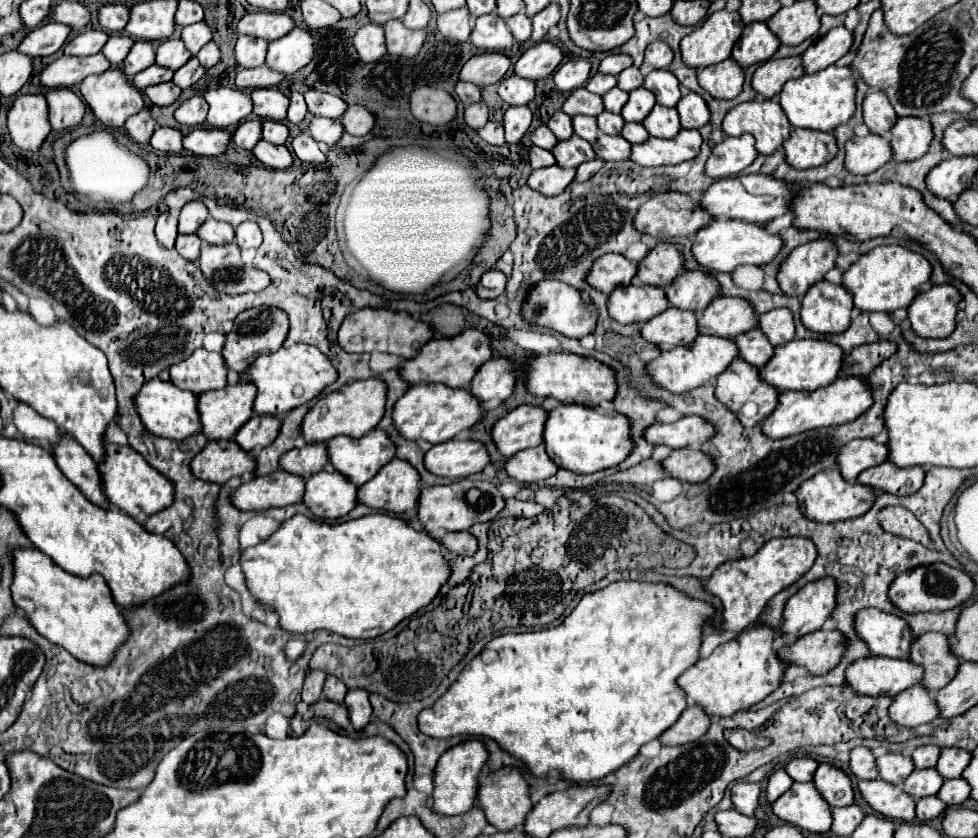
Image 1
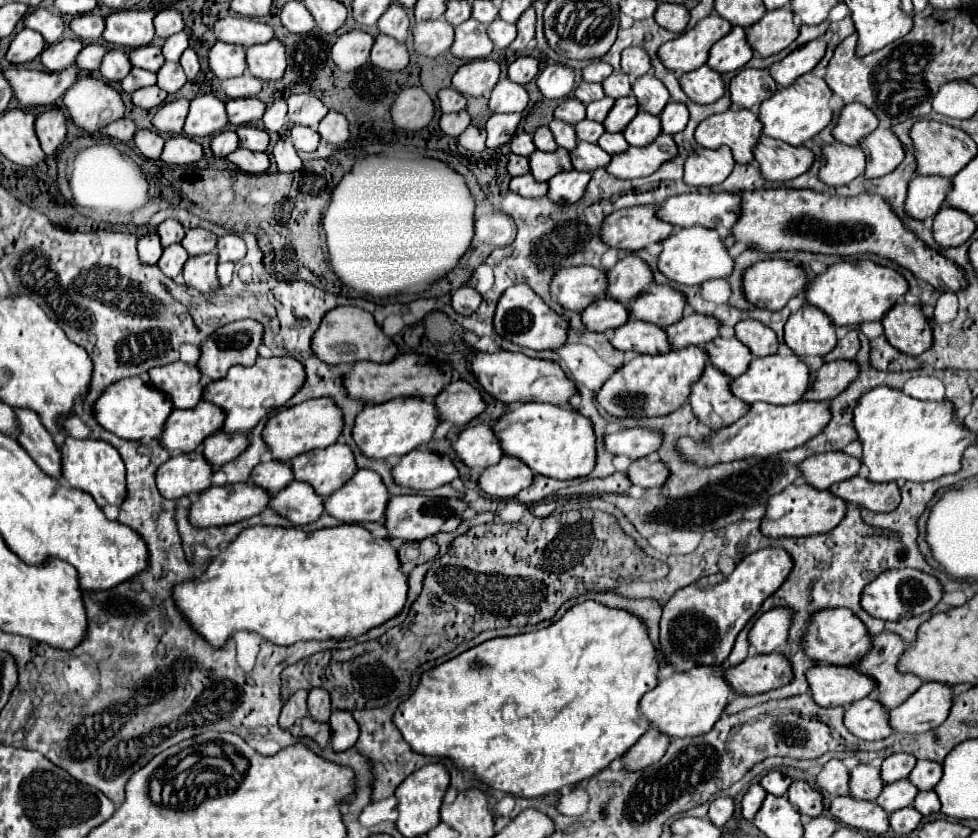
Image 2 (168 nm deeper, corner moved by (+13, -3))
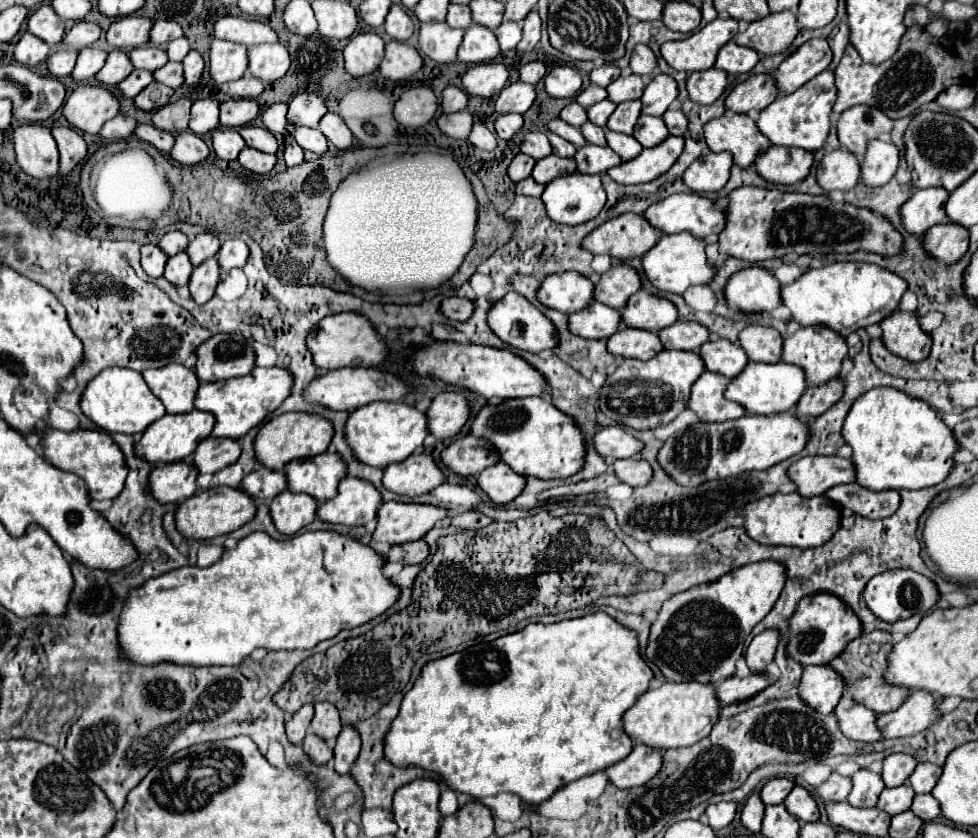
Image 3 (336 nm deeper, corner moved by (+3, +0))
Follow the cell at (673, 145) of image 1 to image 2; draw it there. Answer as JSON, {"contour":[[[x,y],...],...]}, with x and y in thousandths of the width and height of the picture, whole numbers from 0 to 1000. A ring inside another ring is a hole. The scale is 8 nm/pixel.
{"contour":[[[676,159],[666,173],[643,175],[639,183],[627,185],[621,204],[633,214],[651,214],[670,206],[680,192],[692,187],[692,173],[686,161]]]}

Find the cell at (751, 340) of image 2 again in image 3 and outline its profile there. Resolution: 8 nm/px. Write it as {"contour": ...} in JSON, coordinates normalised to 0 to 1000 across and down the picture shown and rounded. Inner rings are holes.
{"contour":[[[764,389],[756,399],[756,411],[766,430],[784,434],[792,434],[801,418],[799,399],[786,389]]]}

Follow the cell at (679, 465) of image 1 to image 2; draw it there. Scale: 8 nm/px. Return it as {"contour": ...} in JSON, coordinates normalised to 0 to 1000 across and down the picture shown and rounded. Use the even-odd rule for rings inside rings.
{"contour":[[[664,545],[647,550],[647,555],[641,560],[641,567],[647,579],[660,581],[660,584],[678,581],[678,574],[682,574],[682,569],[686,569],[686,564],[682,564],[682,555],[678,555],[678,550],[664,548]]]}

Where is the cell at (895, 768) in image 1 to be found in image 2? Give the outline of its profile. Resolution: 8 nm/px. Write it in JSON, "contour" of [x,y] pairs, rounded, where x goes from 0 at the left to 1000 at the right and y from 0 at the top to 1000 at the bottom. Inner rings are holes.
{"contour":[[[876,913],[870,920],[870,949],[884,956],[895,956],[903,942],[899,918],[893,913]]]}

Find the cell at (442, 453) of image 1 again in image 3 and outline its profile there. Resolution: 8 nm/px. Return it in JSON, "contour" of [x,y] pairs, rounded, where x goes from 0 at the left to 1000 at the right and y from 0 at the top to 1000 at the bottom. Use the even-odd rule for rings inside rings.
{"contour":[[[420,542],[412,551],[396,556],[390,575],[394,585],[424,594],[453,578],[455,570],[439,542]]]}

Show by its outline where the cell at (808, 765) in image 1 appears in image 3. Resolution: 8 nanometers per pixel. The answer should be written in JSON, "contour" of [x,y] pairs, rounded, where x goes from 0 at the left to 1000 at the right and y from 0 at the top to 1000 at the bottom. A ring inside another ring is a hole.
{"contour":[[[788,928],[776,945],[776,952],[782,962],[801,959],[801,952],[811,943],[811,933],[805,928]]]}

